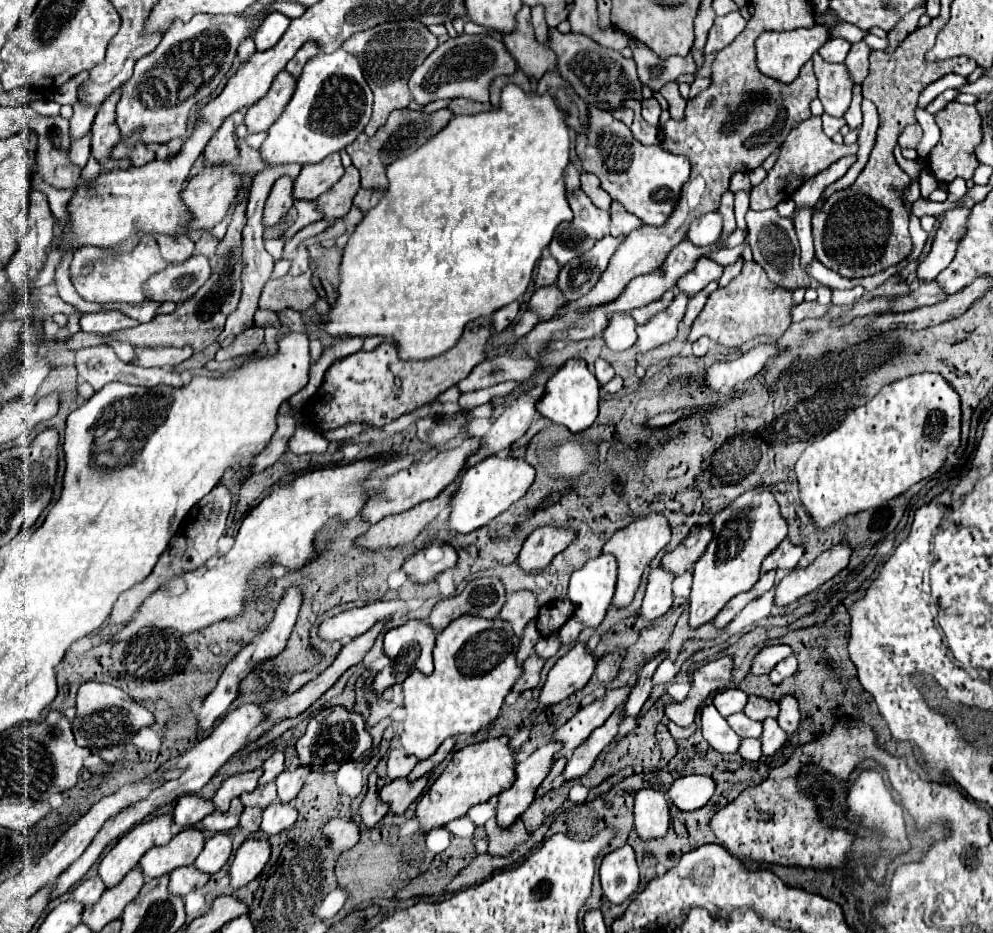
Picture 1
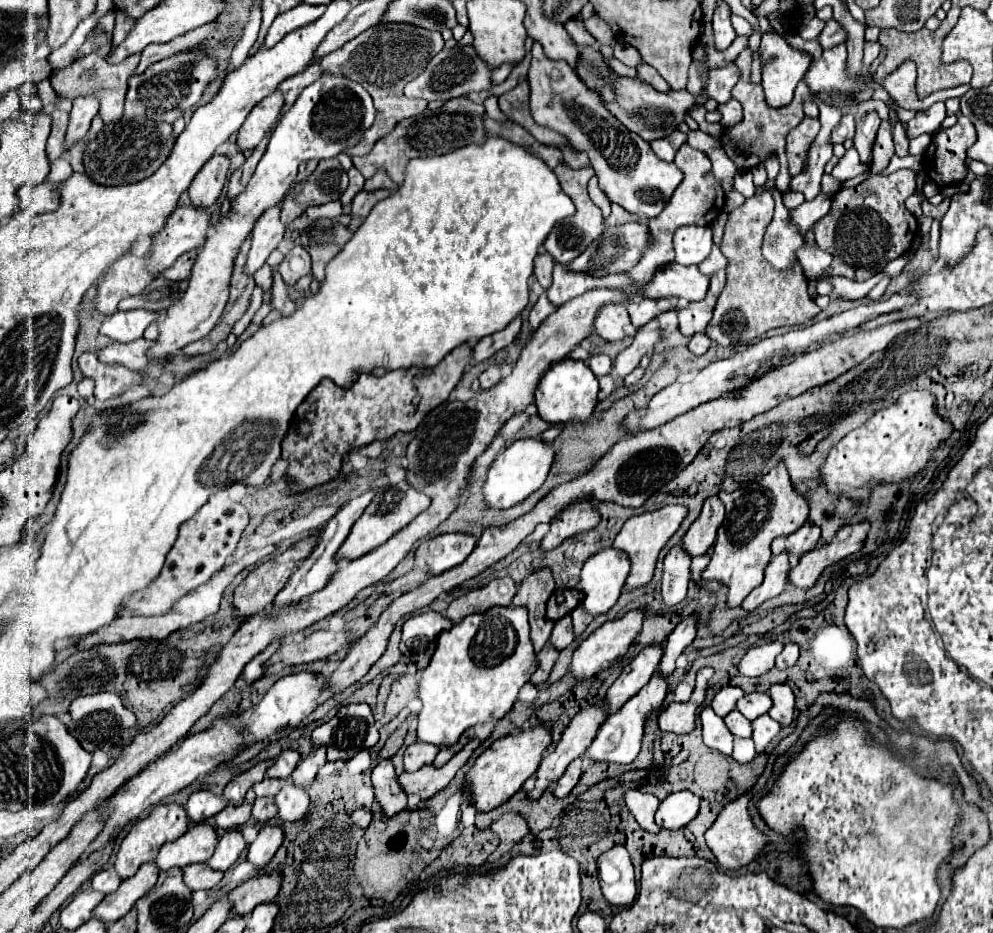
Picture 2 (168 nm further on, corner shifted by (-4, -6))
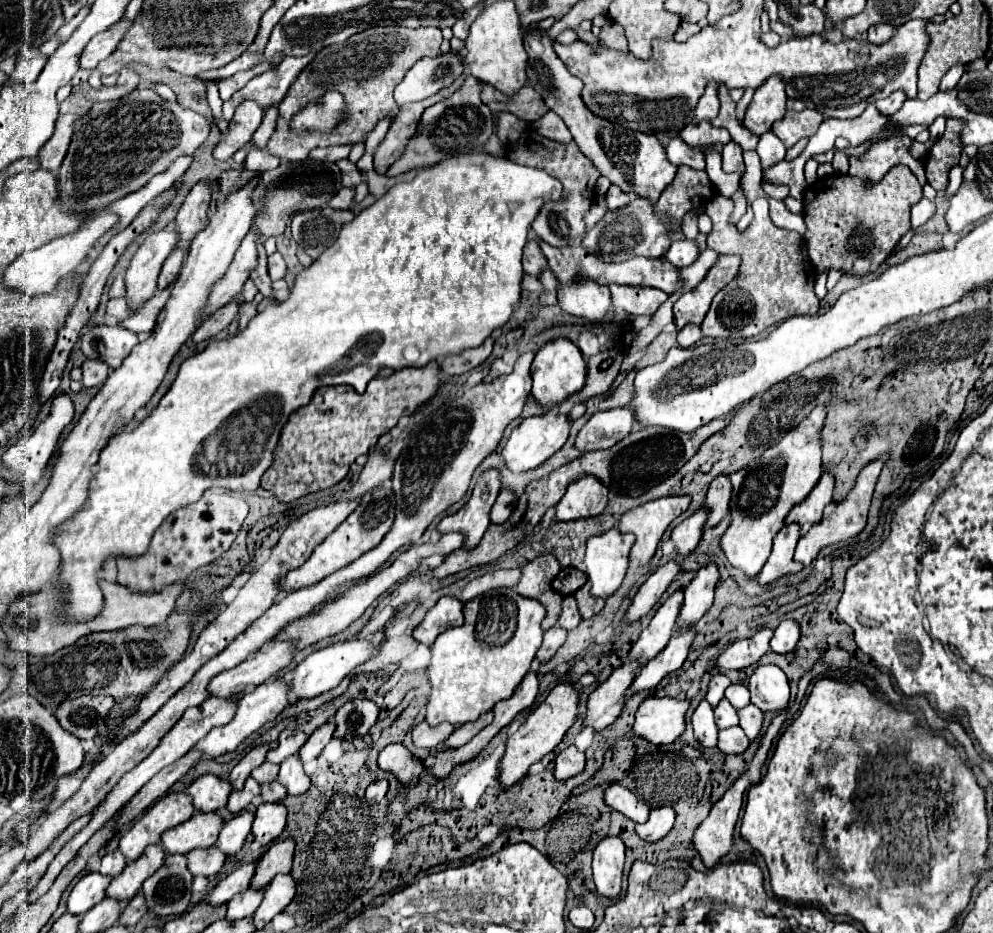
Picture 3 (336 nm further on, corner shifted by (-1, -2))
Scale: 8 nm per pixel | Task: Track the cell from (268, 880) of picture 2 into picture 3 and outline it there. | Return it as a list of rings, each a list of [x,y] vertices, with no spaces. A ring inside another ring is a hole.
[[[292,840],[272,844],[266,850],[266,854],[256,862],[256,874],[252,876],[250,888],[264,890],[276,874],[290,874],[292,854],[294,854],[294,842]]]

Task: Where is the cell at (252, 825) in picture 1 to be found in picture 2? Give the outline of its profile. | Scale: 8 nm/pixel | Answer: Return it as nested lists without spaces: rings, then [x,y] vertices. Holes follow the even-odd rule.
[[[271,796],[255,800],[255,804],[253,804],[253,818],[255,818],[255,822],[259,826],[267,824],[275,814],[277,814],[277,806],[275,806],[275,800]]]

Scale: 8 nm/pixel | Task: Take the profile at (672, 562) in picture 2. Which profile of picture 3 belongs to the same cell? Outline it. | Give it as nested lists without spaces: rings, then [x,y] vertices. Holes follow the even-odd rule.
[[[700,508],[682,524],[672,530],[672,542],[676,546],[676,560],[686,560],[700,542],[702,526],[706,522],[706,508]]]

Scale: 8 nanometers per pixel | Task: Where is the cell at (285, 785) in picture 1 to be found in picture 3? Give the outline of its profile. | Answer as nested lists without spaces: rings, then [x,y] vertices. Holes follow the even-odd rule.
[[[326,722],[324,726],[320,726],[320,728],[306,740],[306,744],[300,748],[300,760],[302,760],[302,764],[306,764],[306,762],[318,758],[318,754],[322,752],[322,748],[330,742],[330,738],[332,738],[332,734],[334,734],[334,728],[336,728],[334,722]]]

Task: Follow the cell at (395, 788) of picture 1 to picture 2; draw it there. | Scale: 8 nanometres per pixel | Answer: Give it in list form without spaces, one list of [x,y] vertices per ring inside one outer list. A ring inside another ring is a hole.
[[[471,740],[461,752],[457,752],[445,766],[423,766],[417,772],[403,772],[399,776],[401,786],[407,794],[421,794],[423,800],[431,798],[439,790],[443,790],[459,772],[459,768],[465,766],[465,762],[471,758],[471,754],[481,746],[481,740]]]

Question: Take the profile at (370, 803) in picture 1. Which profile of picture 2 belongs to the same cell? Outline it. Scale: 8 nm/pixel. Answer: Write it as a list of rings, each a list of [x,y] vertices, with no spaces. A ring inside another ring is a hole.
[[[383,760],[373,768],[373,786],[375,798],[381,804],[385,816],[395,816],[407,806],[407,794],[397,780],[391,760]]]

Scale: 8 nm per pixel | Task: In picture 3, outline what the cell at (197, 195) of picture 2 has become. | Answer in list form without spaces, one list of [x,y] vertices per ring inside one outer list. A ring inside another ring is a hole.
[[[198,182],[188,192],[184,204],[178,210],[176,216],[176,230],[180,234],[180,248],[188,248],[190,240],[198,234],[200,228],[208,224],[208,206],[212,198],[212,188],[208,182]]]

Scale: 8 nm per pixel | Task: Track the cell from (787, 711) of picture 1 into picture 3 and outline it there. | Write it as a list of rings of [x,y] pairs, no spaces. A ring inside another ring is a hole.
[[[758,666],[750,676],[752,704],[762,712],[782,712],[788,708],[790,686],[788,678],[778,666]]]

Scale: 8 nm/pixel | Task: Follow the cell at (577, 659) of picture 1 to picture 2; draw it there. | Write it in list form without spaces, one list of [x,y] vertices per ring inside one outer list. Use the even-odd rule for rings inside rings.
[[[643,606],[643,608],[637,608],[637,610],[631,610],[631,612],[627,612],[625,616],[615,618],[613,622],[605,622],[601,628],[597,628],[597,630],[595,630],[587,640],[583,640],[581,646],[575,650],[569,676],[575,676],[577,680],[583,680],[583,678],[589,678],[589,676],[593,676],[593,674],[597,674],[597,672],[609,668],[615,660],[623,658],[625,652],[627,652],[627,648],[633,644],[635,636],[641,632],[643,618],[645,618],[645,606]]]

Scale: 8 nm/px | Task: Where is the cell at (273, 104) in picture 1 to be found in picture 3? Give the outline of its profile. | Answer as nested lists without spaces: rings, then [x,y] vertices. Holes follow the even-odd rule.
[[[246,100],[242,102],[236,112],[234,118],[230,120],[230,128],[226,134],[222,134],[220,144],[214,148],[214,158],[218,160],[228,160],[236,150],[244,148],[252,134],[256,132],[256,128],[262,122],[262,106],[254,100]]]

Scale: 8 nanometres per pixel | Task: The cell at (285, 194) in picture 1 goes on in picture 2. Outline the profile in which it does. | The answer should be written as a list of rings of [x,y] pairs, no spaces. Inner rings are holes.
[[[279,206],[267,210],[263,214],[253,230],[251,236],[251,250],[247,256],[247,264],[243,268],[245,274],[255,274],[269,258],[269,254],[277,248],[277,244],[283,240],[285,226],[279,222]]]

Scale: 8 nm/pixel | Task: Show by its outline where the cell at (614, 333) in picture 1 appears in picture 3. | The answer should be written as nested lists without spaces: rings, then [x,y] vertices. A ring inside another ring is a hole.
[[[578,282],[570,286],[558,286],[558,304],[564,312],[580,316],[594,326],[602,326],[612,306],[608,286],[596,282]]]

